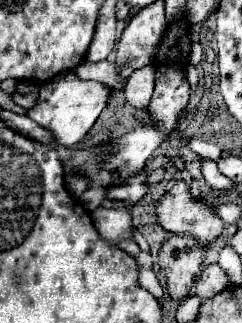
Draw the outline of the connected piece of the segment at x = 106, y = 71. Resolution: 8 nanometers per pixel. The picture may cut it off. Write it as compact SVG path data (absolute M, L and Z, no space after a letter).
M102 60L102 62L86 62L86 64L80 64L76 68L76 74L80 74L82 80L98 80L98 82L104 82L108 86L112 86L114 90L122 90L124 86L124 78L116 72L116 66Z

